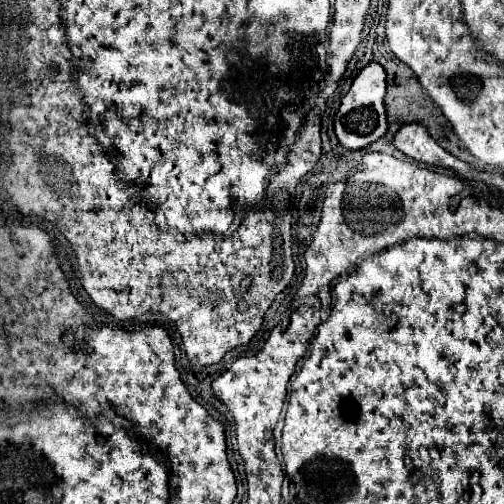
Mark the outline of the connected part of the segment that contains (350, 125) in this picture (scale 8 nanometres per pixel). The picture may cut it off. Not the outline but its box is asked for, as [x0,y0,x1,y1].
[334,62,388,150]

